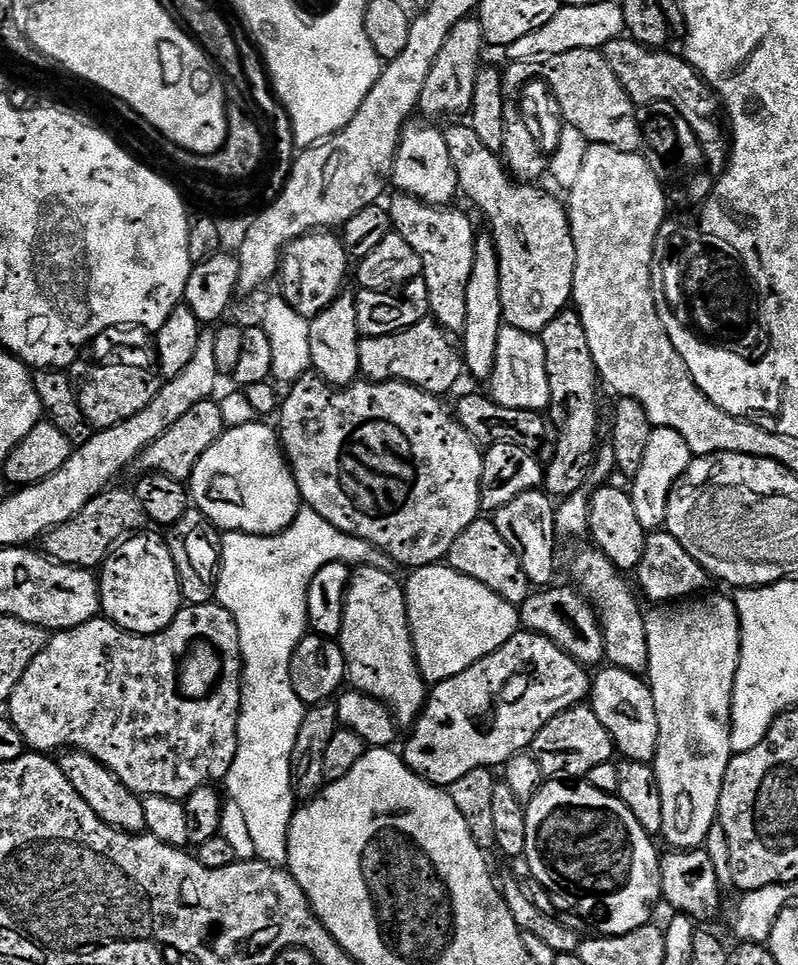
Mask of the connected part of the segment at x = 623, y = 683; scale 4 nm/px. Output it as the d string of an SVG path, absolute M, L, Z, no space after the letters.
M604 666L600 670L592 681L590 706L594 714L598 714L598 722L602 722L602 726L606 726L612 735L615 751L625 760L655 761L658 750L658 714L649 681L615 666Z

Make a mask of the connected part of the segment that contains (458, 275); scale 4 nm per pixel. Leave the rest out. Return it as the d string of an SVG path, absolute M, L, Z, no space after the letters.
M403 194L393 195L392 204L387 205L388 216L392 227L410 246L414 246L414 254L422 258L422 275L430 290L431 319L441 324L450 334L463 333L466 326L466 286L470 282L470 270L474 266L474 250L476 249L477 229L472 229L472 220L464 212L459 212L456 206L437 206L427 204L413 196Z

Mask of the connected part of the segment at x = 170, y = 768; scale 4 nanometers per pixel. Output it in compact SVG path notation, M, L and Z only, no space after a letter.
M218 602L211 604L188 604L181 607L180 612L162 631L154 636L138 636L135 632L124 632L118 625L107 618L97 618L82 626L67 628L65 632L57 632L49 639L47 646L30 662L26 674L18 682L12 696L6 702L7 715L12 725L22 734L25 745L36 754L56 754L61 750L75 750L92 756L102 766L106 766L129 788L135 796L161 796L171 800L185 801L194 790L205 787L212 782L223 781L238 750L238 722L240 721L240 693L242 691L242 657L240 655L240 639L236 620Z

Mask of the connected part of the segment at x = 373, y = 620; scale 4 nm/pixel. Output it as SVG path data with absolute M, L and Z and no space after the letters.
M367 566L357 567L355 571L353 571L352 581L348 583L348 593L346 594L346 602L344 603L344 617L342 618L342 630L338 637L338 643L344 655L346 666L348 667L347 683L351 685L355 691L365 692L382 701L394 714L397 725L399 725L401 729L408 730L415 725L416 719L420 717L421 712L424 711L428 702L430 688L420 672L420 667L416 661L416 651L414 650L412 631L410 630L410 622L408 621L408 607L406 606L406 598L404 597L404 584L401 583L401 581L396 581L395 578L391 576L392 574L391 571L383 568L369 568Z

